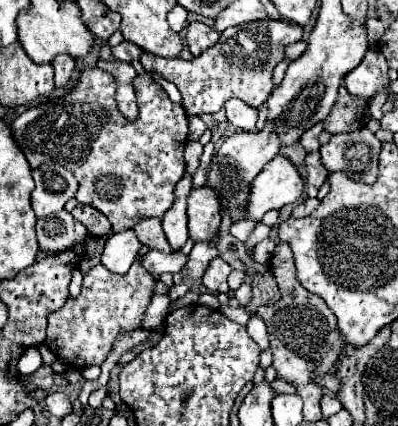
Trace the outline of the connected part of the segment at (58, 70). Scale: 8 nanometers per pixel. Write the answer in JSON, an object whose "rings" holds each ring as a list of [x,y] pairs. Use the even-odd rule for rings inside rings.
{"rings":[[[57,55],[53,59],[53,67],[55,67],[55,87],[65,87],[75,69],[75,59],[71,55]]]}

